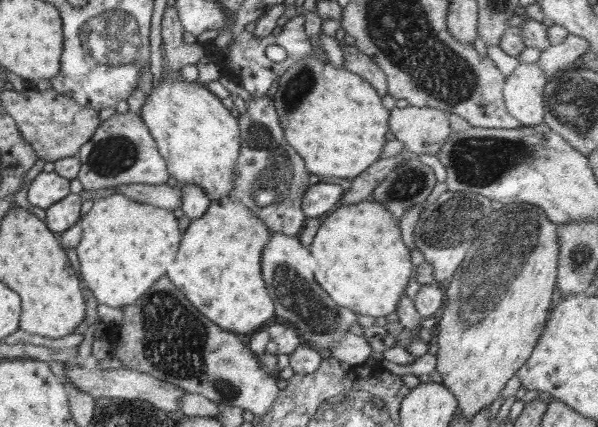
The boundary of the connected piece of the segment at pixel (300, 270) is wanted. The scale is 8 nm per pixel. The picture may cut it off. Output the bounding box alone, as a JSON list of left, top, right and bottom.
[261,231,357,352]

